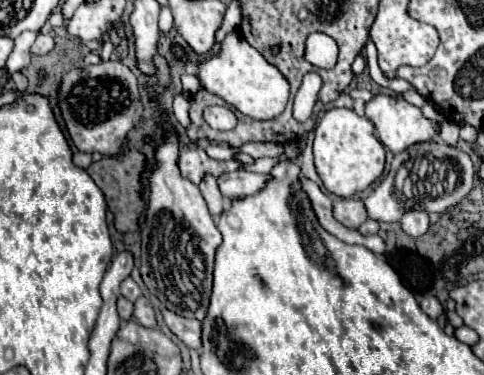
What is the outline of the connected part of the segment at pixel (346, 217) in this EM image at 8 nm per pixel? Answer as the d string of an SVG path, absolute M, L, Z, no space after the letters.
M334 197L334 217L350 229L358 229L368 219L368 213L362 199Z

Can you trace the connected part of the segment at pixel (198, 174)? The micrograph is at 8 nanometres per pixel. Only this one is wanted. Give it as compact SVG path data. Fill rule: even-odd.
M190 145L186 149L182 149L180 153L180 171L186 179L200 183L202 175L206 175L206 171L214 171L214 175L222 175L226 171L236 171L240 169L240 161L238 159L230 159L230 161L216 161L210 159L204 149L200 145Z

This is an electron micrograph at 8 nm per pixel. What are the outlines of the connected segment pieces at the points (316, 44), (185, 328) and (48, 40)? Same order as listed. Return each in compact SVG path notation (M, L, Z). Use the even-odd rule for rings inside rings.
M312 33L306 41L306 61L310 61L314 67L330 69L334 67L338 59L338 45L334 39L322 33Z
M164 309L164 321L170 327L170 331L176 333L178 339L186 347L190 347L190 349L200 349L202 347L202 339L200 339L202 325L198 321L194 321L194 319L182 319L182 317L174 315L174 313L168 315L166 309Z
M38 33L38 37L36 37L36 41L34 41L34 45L32 45L32 53L36 53L36 55L46 55L46 53L50 53L52 49L54 49L54 37L52 35L44 35L44 33Z

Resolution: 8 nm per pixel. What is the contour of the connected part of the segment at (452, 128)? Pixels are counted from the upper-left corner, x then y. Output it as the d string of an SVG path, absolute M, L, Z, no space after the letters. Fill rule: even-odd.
M444 121L438 125L438 137L444 141L444 143L450 143L450 145L456 145L460 135L458 135L458 125L454 121Z

